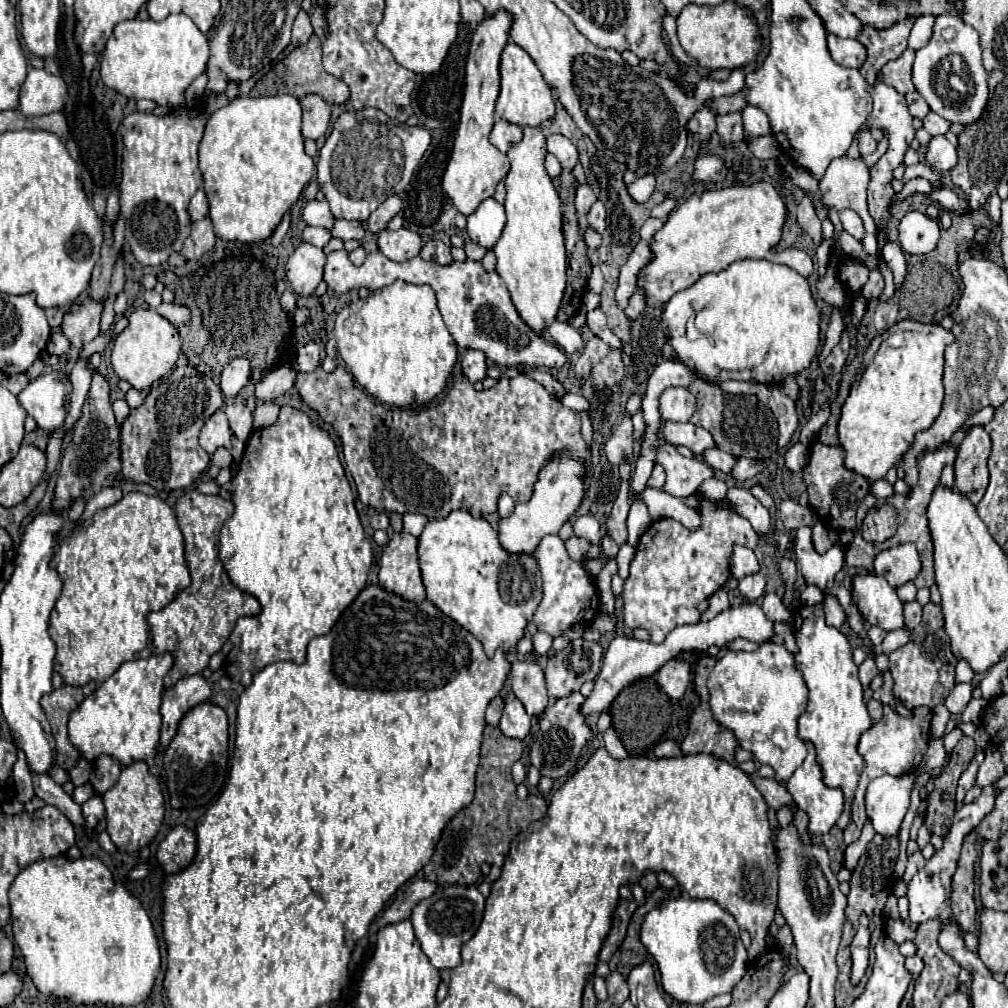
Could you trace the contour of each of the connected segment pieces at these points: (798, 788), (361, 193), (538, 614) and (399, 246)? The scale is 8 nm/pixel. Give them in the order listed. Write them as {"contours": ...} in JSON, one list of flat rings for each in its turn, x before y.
{"contours":[[[807,743,807,757,787,779,787,791,795,805,809,815,809,831,827,833,843,811,843,793,823,785,823,775,815,761,815,747]],[[379,109,339,115,317,159,319,189,325,193,335,219,367,221,387,197,399,195,409,185,429,143,431,135,427,129,395,123]],[[545,535,539,543,539,549,535,549,533,557,539,565,543,579,543,599,533,617,537,629,551,637,559,637,575,623,589,627,595,615,599,613,599,591,595,585,595,577,601,573,603,561,601,559,591,559,587,563,573,561,559,535]],[[383,229,379,233,379,241,377,241,379,251,395,261,395,263,403,263,407,259,413,259,419,255,421,251,421,235,409,231,409,229,399,229,399,231,387,231]]]}

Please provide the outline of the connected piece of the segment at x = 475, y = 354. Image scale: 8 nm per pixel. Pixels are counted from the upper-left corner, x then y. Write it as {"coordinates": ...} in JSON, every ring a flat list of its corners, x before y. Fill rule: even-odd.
{"coordinates":[[475,349,465,351,465,355,461,357,461,369,471,383,485,379,485,371,487,371,485,359,487,357,483,355,483,351,475,351]]}

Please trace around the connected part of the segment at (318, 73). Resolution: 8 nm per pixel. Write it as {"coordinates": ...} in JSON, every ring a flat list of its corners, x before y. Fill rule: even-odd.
{"coordinates":[[311,35,309,43,305,43,301,47,295,47,283,61,274,64,268,73,275,75,273,79,277,83,277,94,295,95,297,99,301,99,309,93,315,93,315,95,323,97,329,105,341,105,349,99,349,87,343,81,329,75,327,71,323,71,321,43,319,43,317,35]]}

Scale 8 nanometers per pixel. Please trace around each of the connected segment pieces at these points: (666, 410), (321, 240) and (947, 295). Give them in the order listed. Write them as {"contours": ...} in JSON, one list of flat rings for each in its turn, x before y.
{"contours":[[[683,387,665,389,661,393,659,413,661,413,663,421,687,423,691,419,691,415,695,413,695,397]],[[305,227,303,231,303,241,315,247,325,247,329,239,331,239,329,229,323,229,323,227]],[[984,209,970,211,963,215,952,213,952,226,948,230,941,230,937,247,925,255,906,255,907,277,901,289,895,291,895,297,889,303,869,301,867,305,867,317,863,317,863,323,857,331,857,353,861,355,873,337,877,337,881,331,889,329,893,323,901,319,913,319,919,323,937,323,945,315,951,315,957,309,957,301,963,293,963,283,958,273,958,249,960,245,973,245,975,231,979,227,987,227,993,230,995,224,985,214]]]}

